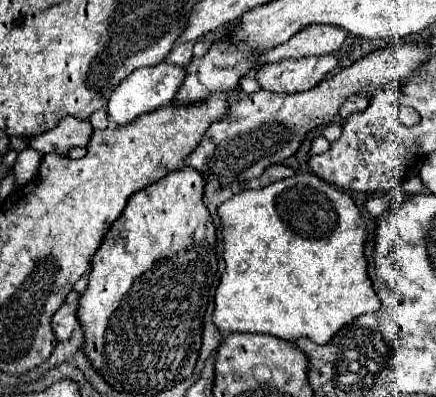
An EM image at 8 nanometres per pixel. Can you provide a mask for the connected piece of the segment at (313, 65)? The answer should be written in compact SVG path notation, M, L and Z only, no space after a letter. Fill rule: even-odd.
M338 54L304 56L298 60L282 60L282 62L264 66L256 72L256 78L264 90L284 92L284 94L306 92L314 88L338 64L340 64Z

